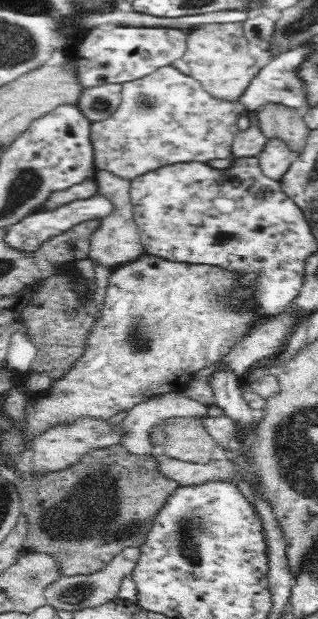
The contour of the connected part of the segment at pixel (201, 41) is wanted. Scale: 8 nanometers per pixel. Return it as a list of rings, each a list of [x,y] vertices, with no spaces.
[[[209,23],[188,30],[186,34],[186,50],[183,61],[188,66],[192,78],[195,78],[217,99],[238,100],[261,65],[249,53],[250,41],[245,37],[242,23]]]

